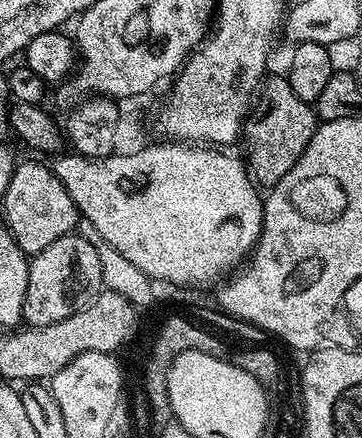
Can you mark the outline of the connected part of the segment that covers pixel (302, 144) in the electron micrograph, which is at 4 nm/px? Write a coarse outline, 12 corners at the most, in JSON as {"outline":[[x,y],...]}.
{"outline":[[285,76],[244,122],[248,172],[273,189],[320,124]]}

